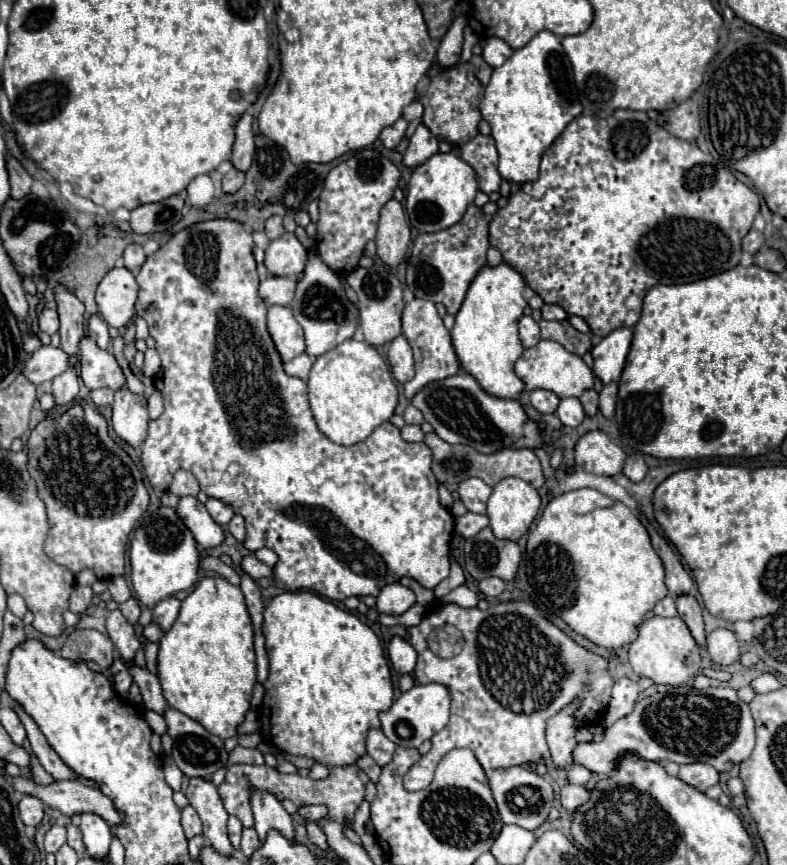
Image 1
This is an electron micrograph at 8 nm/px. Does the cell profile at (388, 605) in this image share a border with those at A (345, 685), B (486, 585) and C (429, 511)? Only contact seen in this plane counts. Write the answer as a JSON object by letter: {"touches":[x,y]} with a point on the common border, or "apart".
{"A":"apart","B":"apart","C":{"touches":[384,585]}}

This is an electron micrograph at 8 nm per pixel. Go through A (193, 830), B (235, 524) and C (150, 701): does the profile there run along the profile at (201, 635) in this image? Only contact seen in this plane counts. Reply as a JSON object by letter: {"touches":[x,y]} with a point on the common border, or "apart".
{"A":"apart","B":"apart","C":{"touches":[161,690]}}

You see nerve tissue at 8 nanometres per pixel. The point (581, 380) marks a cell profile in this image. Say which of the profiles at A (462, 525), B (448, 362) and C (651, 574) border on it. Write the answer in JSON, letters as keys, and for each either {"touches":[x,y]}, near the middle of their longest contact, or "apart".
{"A":"apart","B":"apart","C":"apart"}

